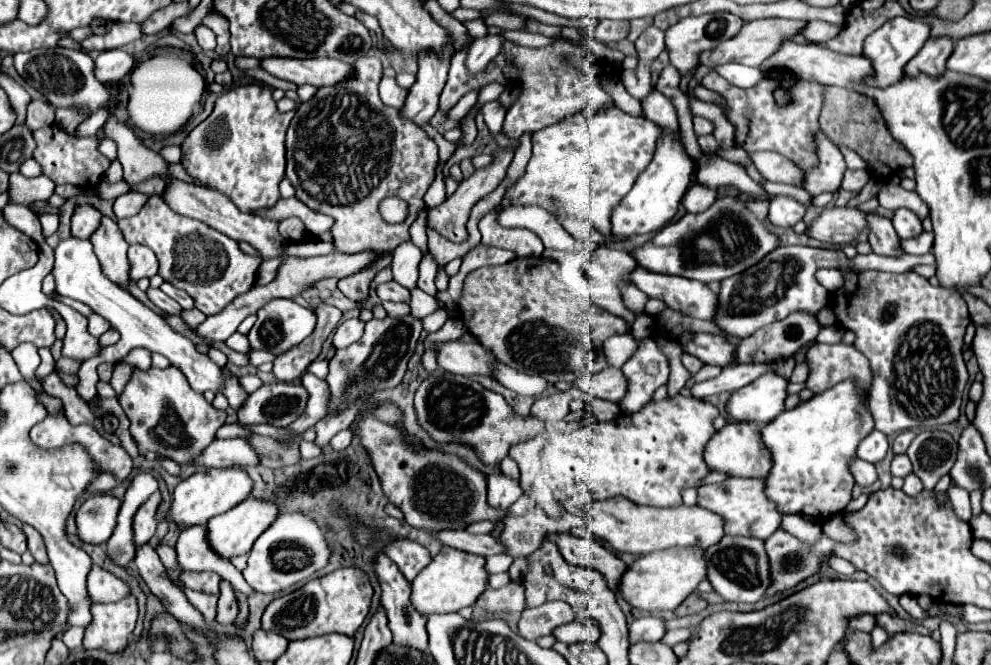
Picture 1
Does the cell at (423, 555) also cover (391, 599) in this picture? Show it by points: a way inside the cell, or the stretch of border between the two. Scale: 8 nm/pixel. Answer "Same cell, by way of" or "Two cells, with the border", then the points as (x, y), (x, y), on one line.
Two cells, with the border (382, 551), (388, 555), (390, 560), (393, 560), (398, 565), (400, 572), (411, 583)

